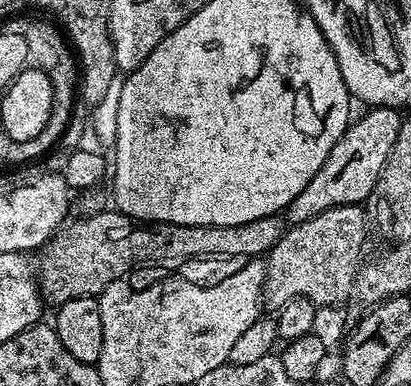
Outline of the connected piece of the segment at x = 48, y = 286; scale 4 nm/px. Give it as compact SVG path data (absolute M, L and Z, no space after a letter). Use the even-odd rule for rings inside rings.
M107 210L95 217L75 219L65 231L55 235L45 245L41 253L42 264L40 260L40 267L37 269L38 286L43 301L51 306L63 304L72 298L97 298L113 280L123 279L127 275L125 272L130 272L137 264L146 264L149 260L245 262L251 258L265 257L272 246L280 242L287 227L287 221L281 215L265 216L256 222L244 222L244 226L184 226L139 222L131 220L123 212Z

